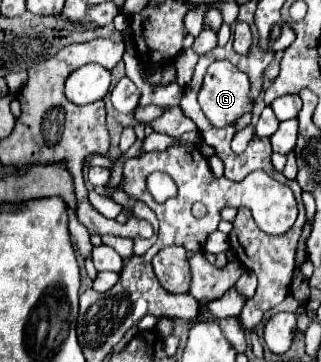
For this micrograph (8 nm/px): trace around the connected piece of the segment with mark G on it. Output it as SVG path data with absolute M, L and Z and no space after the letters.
M216 61L208 67L198 91L198 103L214 127L226 127L252 111L248 101L248 77L230 61Z

